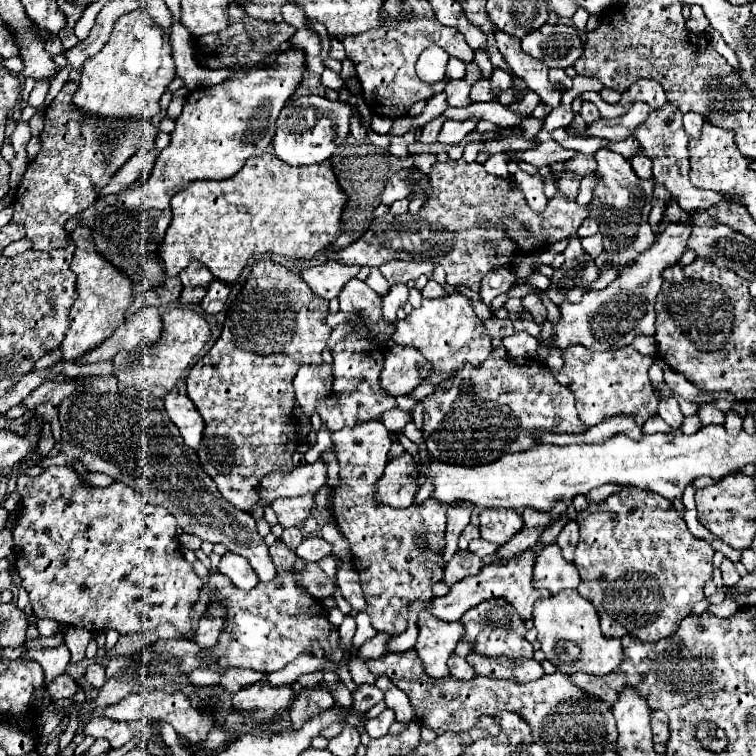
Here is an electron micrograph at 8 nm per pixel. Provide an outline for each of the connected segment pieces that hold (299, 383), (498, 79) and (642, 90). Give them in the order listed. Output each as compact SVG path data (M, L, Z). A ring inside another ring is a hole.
M325 363L319 367L303 365L293 379L293 387L295 387L295 399L301 405L303 413L311 415L315 411L317 401L331 395L333 389L331 367Z
M493 69L493 75L491 75L491 89L495 91L495 99L497 99L497 93L503 91L503 89L509 89L511 87L511 75L503 69Z
M641 79L641 81L635 81L621 97L621 105L627 107L635 101L645 101L649 103L653 109L661 109L661 105L667 101L665 97L665 91L661 89L661 85L657 85L657 81L653 79Z

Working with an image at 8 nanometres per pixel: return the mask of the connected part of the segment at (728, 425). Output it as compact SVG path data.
M735 411L725 413L725 423L723 423L723 427L727 429L729 435L737 435L737 433L741 431L741 423L743 423L743 419L741 419L739 413L735 413Z

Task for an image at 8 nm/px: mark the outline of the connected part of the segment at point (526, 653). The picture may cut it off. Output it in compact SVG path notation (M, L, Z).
M485 599L473 609L469 609L461 623L465 625L463 639L473 647L475 653L481 653L485 657L509 657L509 659L531 659L533 657L533 645L525 639L525 625L519 617L519 613L509 605L505 599Z

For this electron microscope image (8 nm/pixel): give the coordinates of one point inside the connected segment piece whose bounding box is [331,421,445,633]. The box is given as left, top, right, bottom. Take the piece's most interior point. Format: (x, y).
(398, 552)

